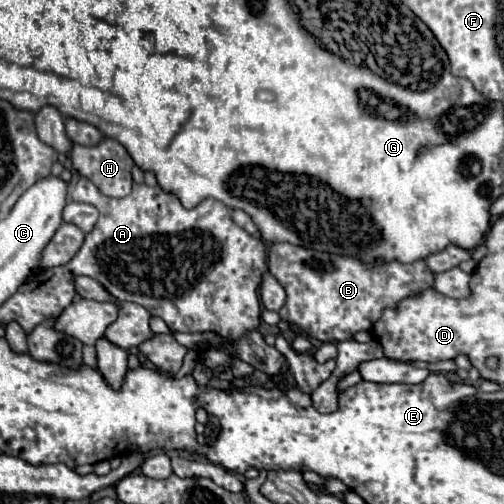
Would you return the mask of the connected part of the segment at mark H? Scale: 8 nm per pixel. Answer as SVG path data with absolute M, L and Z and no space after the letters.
M104 139L96 147L74 145L72 167L88 177L104 195L126 197L132 189L132 167L134 161L128 151L114 139Z

